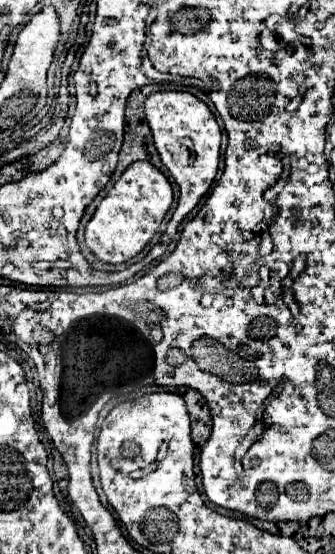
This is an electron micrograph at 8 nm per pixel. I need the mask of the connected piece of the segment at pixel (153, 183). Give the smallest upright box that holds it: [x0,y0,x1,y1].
[86,161,174,263]

